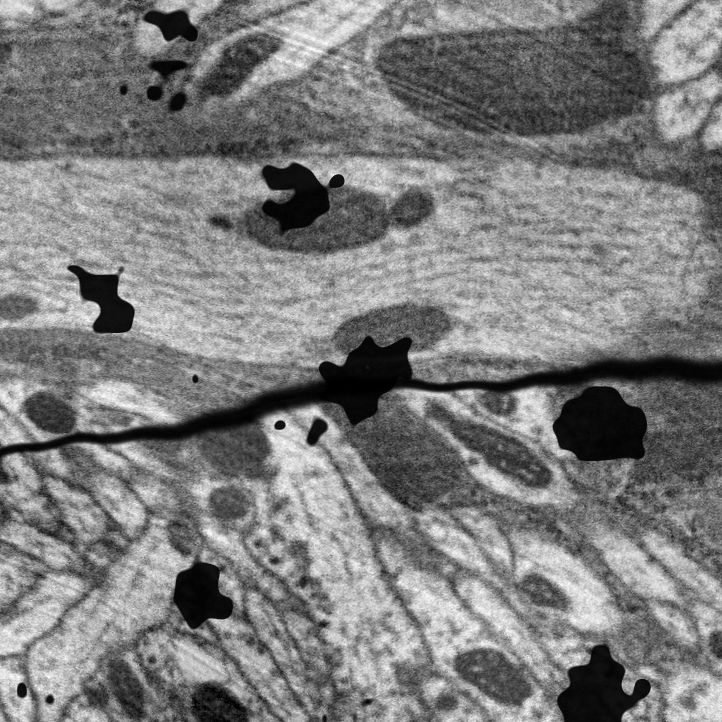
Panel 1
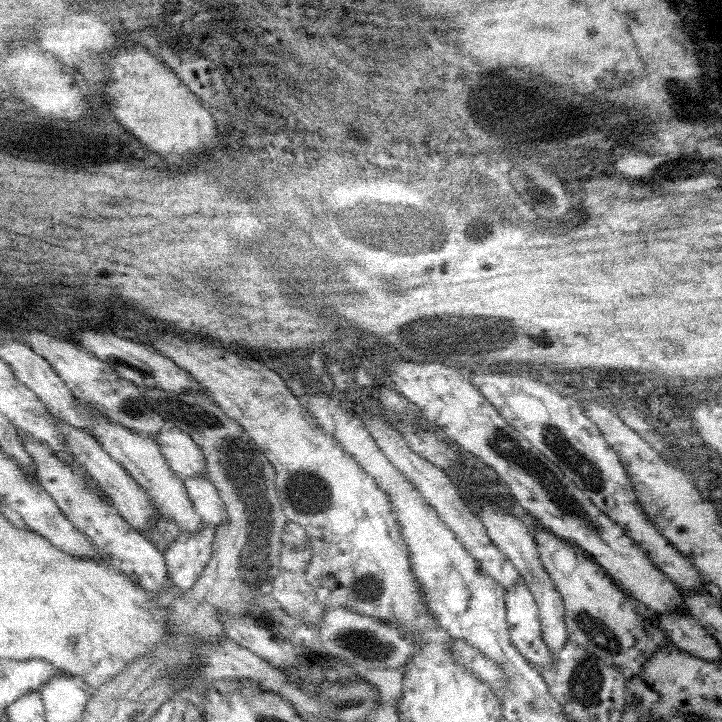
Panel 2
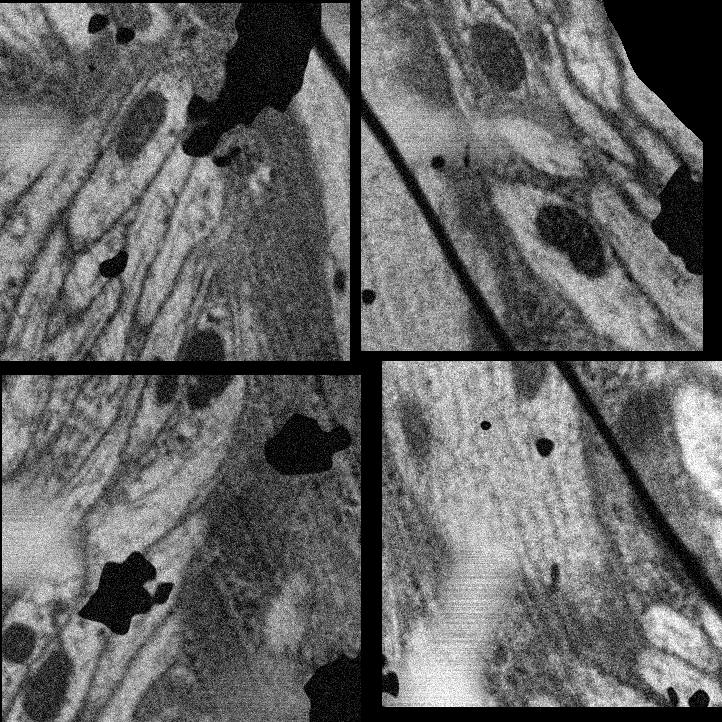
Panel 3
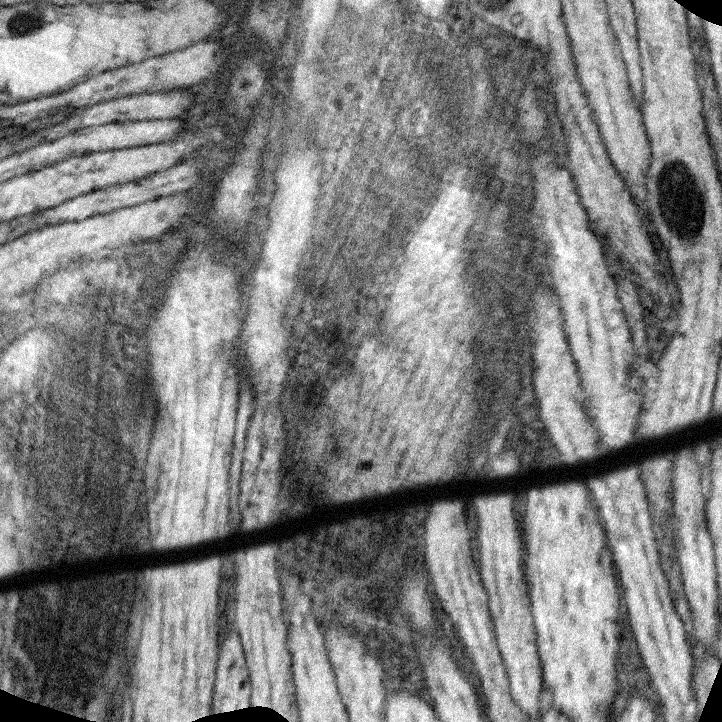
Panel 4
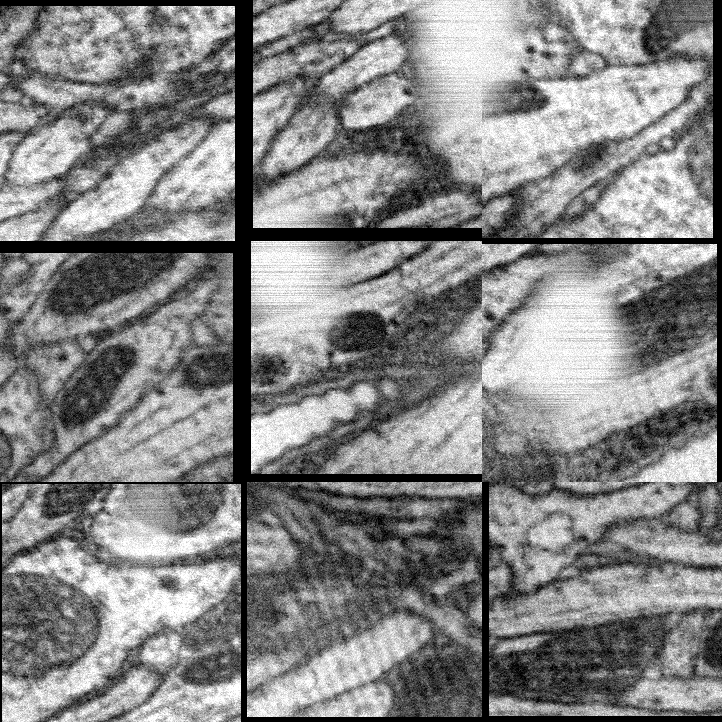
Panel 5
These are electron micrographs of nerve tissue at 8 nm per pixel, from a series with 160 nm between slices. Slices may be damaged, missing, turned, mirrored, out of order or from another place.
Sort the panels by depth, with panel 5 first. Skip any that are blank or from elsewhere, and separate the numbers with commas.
5, 4, 3, 1, 2

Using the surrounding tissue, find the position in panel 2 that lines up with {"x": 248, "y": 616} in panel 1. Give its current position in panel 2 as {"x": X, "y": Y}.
{"x": 315, "y": 653}

